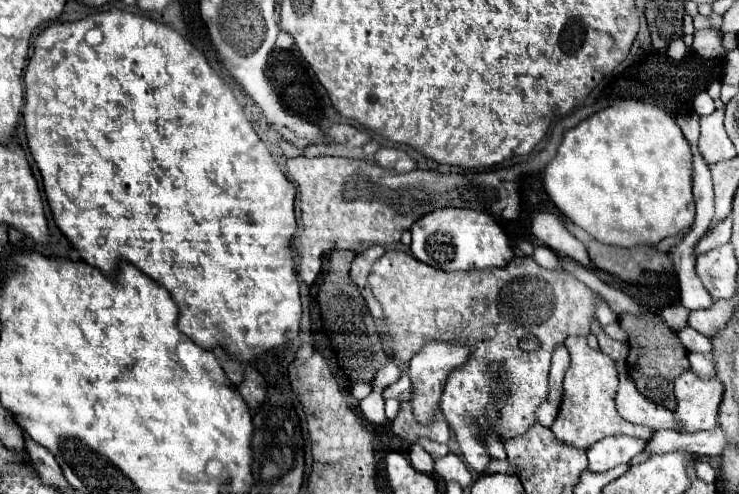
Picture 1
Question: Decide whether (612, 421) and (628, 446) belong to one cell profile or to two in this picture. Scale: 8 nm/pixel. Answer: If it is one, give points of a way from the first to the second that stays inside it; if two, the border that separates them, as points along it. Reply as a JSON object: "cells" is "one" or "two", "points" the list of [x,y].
{"cells":"two","points":[[586,450],[589,450],[596,442],[599,442],[601,439],[610,436],[627,435],[633,436],[634,438],[639,438],[643,441],[648,441]]}

